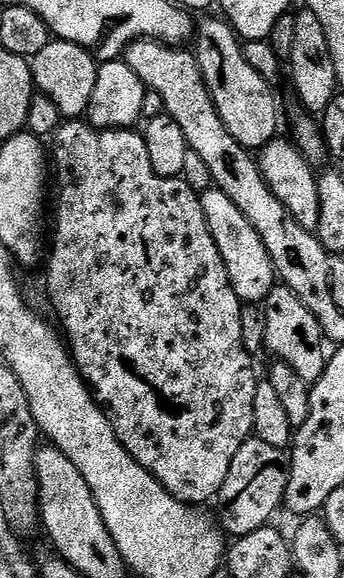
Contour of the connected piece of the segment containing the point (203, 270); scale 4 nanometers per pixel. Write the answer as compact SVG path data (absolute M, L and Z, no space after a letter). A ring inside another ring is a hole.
M64 121L61 122L60 128L56 130L56 134L51 136L52 151L50 147L50 163L56 166L56 232L52 235L52 252L47 252L46 263L48 259L48 295L52 298L52 307L56 310L56 315L60 318L60 323L64 326L64 331L68 334L67 342L70 344L70 354L76 370L80 372L84 382L88 384L95 400L100 404L100 408L106 413L106 417L110 421L110 425L114 429L114 433L118 437L118 441L126 449L126 453L130 453L130 457L134 457L134 461L138 461L138 465L142 465L142 469L146 469L153 475L156 480L166 489L166 493L170 493L179 503L185 505L197 505L196 503L211 504L216 496L220 494L222 485L226 481L226 473L230 473L230 465L234 462L234 456L237 455L238 449L242 449L242 445L246 440L253 438L254 432L254 389L258 382L256 376L256 367L254 364L254 356L246 349L246 345L242 341L242 301L234 293L234 289L230 285L230 277L226 273L226 265L222 261L222 253L218 253L218 245L214 241L214 237L208 228L206 221L206 213L200 204L200 195L192 188L189 183L184 182L183 178L167 179L158 173L154 173L154 165L150 165L150 153L146 153L146 141L143 134L136 129L101 129L93 127L87 121Z

